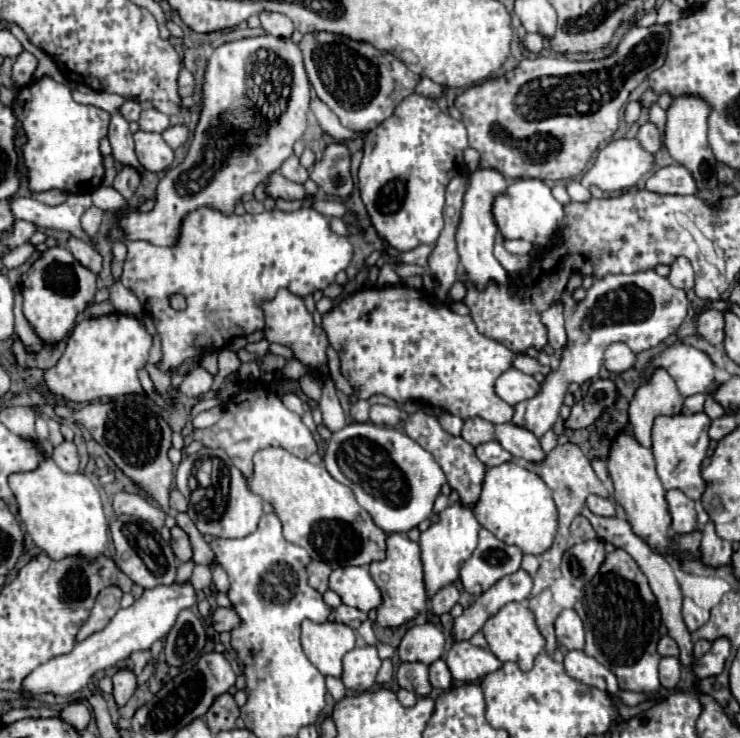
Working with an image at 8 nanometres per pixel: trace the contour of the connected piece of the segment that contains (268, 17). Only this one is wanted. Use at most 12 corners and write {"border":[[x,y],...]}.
{"border":[[262,12],[266,34],[290,38],[292,20],[278,12]]}

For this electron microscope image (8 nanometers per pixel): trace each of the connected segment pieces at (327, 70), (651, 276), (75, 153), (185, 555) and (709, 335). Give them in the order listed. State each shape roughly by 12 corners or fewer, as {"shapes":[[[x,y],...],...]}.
{"shapes":[[[310,32],[300,50],[318,98],[370,132],[422,80],[390,52]],[[654,270],[606,274],[566,314],[558,368],[512,422],[540,438],[604,350],[676,334],[686,292]],[[52,76],[12,104],[30,192],[92,194],[110,114]],[[172,528],[172,550],[180,562],[192,558],[190,538],[182,528]],[[706,310],[698,332],[710,344],[724,342],[724,314]]]}

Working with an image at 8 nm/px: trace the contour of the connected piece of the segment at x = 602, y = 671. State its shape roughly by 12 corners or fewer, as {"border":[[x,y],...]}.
{"border":[[570,650],[564,668],[572,678],[606,692],[616,676],[582,650]]}

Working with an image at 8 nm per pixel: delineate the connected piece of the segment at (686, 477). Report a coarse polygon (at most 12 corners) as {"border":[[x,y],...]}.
{"border":[[706,412],[658,416],[652,452],[666,490],[702,498]]}

